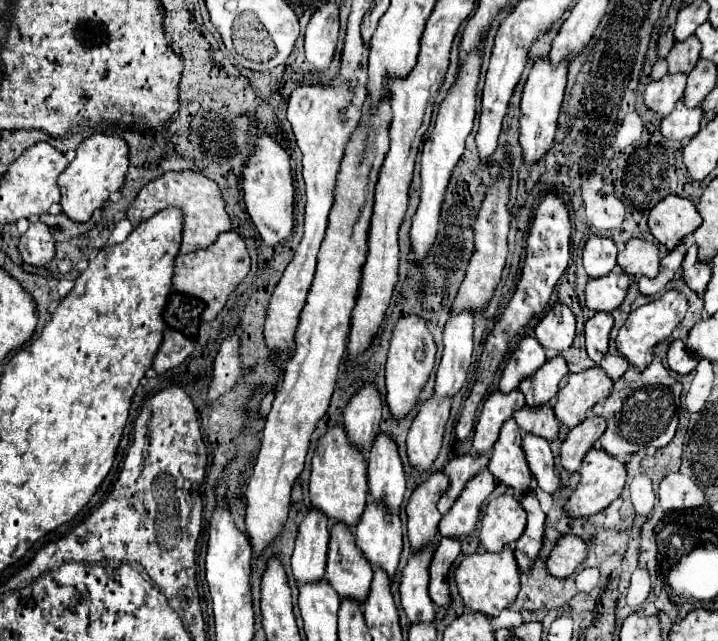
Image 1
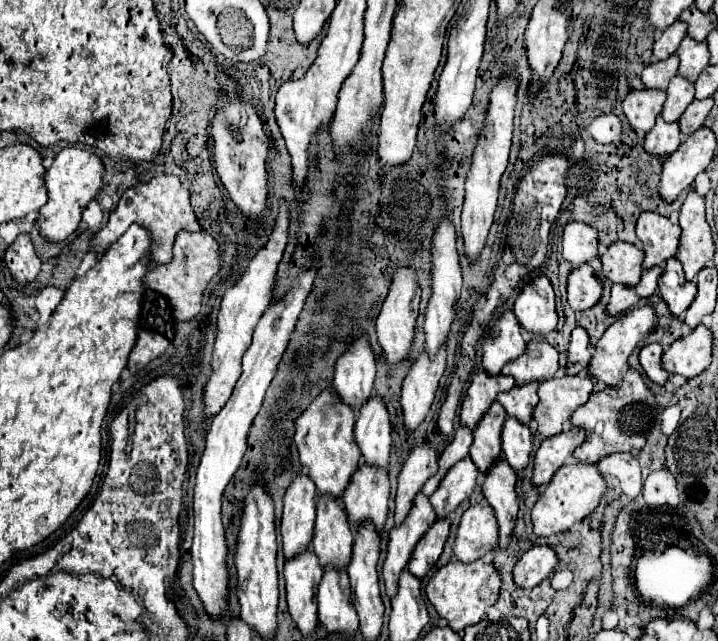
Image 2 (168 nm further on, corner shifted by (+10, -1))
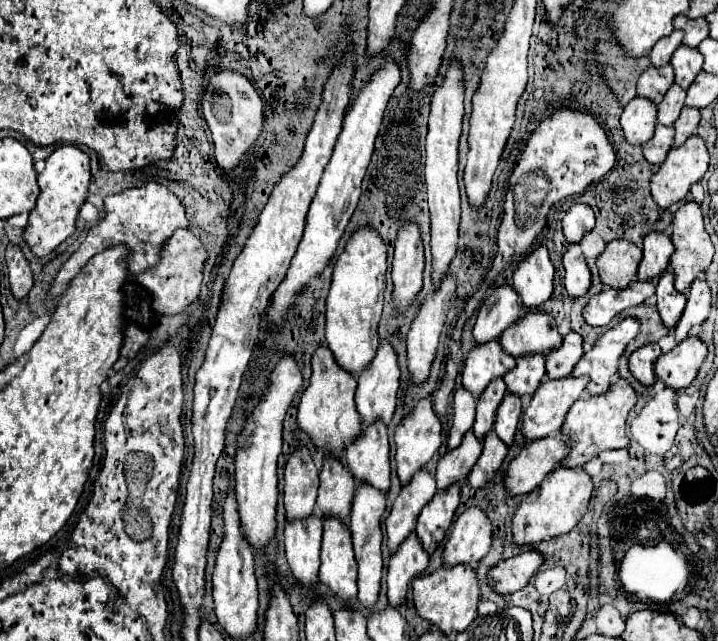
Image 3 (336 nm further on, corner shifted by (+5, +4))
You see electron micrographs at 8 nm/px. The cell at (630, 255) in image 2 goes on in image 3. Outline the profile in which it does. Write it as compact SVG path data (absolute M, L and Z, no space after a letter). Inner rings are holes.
M619 239L607 243L605 251L597 257L599 279L613 289L625 289L637 275L643 251L631 241Z

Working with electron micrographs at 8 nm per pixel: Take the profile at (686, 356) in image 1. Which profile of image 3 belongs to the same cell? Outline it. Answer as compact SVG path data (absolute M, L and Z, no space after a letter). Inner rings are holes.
M649 343L639 347L637 351L631 353L629 357L629 371L631 375L645 387L651 387L657 379L653 373L653 363L657 361L657 357L661 355L661 349L657 343Z

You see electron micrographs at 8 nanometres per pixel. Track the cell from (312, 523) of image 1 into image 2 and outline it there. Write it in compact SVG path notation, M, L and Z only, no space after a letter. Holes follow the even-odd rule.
M298 476L284 496L284 514L282 514L282 538L284 538L284 558L290 560L310 548L310 540L314 538L314 516L316 516L316 486L308 476Z

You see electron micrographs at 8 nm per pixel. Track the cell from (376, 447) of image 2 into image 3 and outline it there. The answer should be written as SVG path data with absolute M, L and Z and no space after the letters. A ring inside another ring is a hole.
M379 341L379 351L375 359L357 377L357 411L363 423L373 423L375 419L391 421L395 411L395 395L399 389L399 365L397 353L387 341Z

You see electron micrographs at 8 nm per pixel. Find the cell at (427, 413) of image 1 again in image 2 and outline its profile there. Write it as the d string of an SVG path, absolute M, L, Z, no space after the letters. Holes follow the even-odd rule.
M440 350L434 360L430 360L428 354L424 352L404 378L400 404L404 410L406 432L414 432L428 416L444 368L446 368L446 350Z

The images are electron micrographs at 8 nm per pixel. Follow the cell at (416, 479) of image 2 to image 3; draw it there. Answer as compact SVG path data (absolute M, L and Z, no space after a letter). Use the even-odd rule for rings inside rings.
M431 395L419 399L415 403L415 407L401 419L401 423L395 429L395 445L397 445L397 449L395 449L397 475L399 475L401 485L405 485L405 483L409 483L409 479L413 477L413 473L417 473L419 469L423 469L427 465L427 461L441 447L441 421L433 413Z

